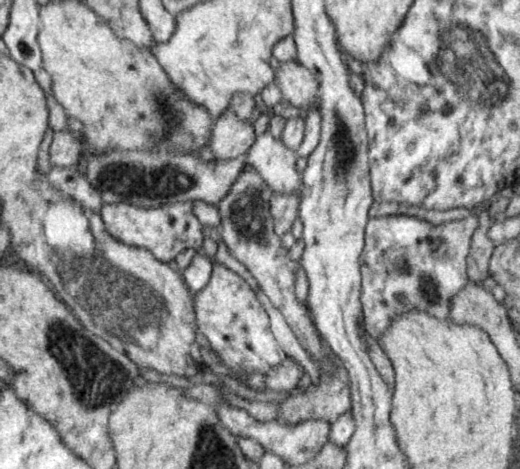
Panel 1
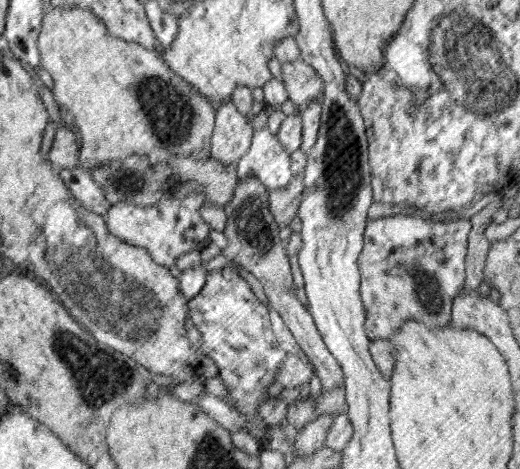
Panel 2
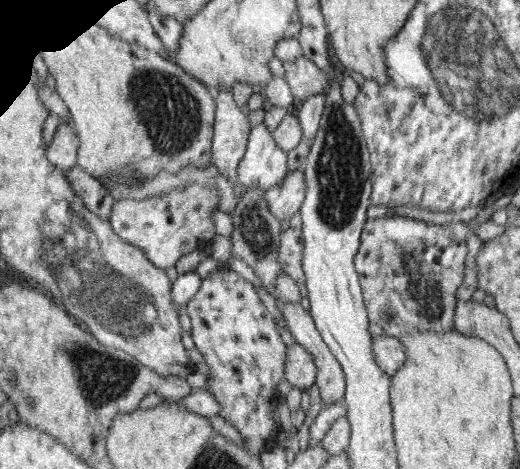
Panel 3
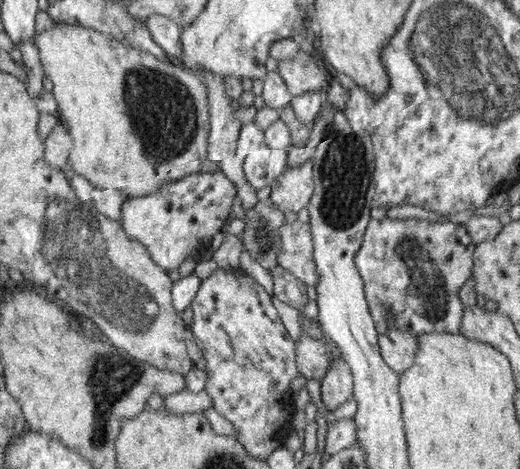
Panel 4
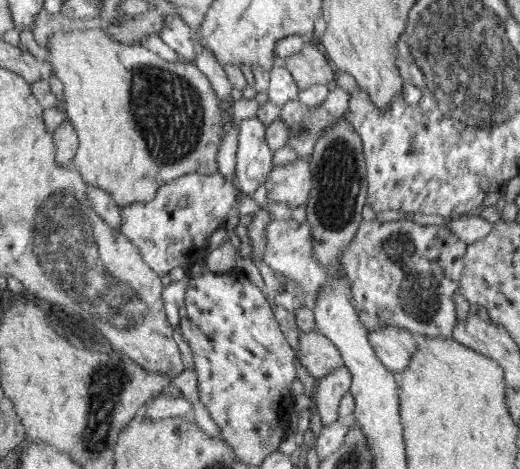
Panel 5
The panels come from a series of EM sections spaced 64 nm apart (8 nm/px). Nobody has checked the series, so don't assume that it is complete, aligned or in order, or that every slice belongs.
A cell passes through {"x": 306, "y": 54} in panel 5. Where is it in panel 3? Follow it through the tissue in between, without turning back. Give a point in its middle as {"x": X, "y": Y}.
{"x": 304, "y": 79}

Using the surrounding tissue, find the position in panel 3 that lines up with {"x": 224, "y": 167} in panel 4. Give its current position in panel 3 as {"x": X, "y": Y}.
{"x": 218, "y": 169}

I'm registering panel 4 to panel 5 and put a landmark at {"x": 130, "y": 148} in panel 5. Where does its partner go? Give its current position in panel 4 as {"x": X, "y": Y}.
{"x": 124, "y": 150}

